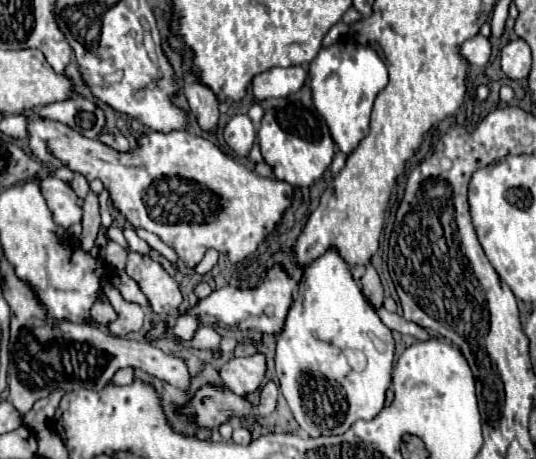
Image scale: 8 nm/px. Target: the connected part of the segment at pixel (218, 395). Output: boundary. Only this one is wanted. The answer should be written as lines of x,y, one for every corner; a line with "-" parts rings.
205,385
191,397
191,405
185,407
185,411
193,413
199,425
215,429
233,417
245,417
251,411
251,405
243,397
225,391
225,387
215,389

